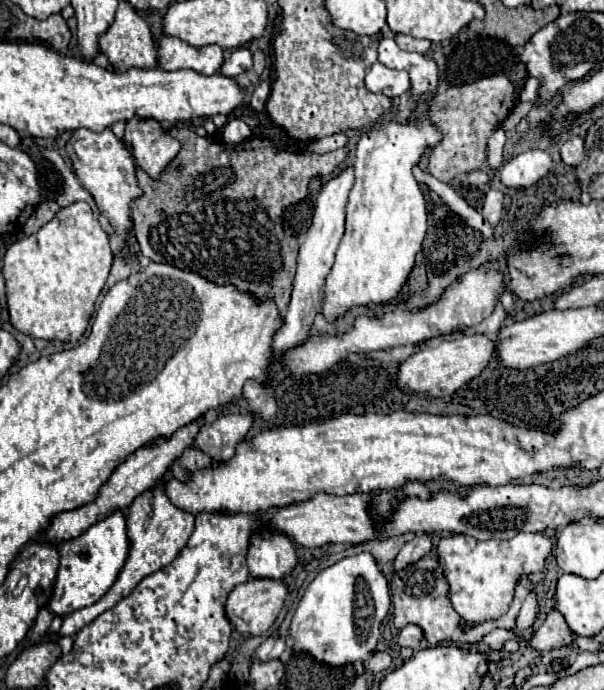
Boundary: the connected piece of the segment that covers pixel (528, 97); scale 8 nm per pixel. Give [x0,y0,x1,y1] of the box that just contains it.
[519,78,539,102]

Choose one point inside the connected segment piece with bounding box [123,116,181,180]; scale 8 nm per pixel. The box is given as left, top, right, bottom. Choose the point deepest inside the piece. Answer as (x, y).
(153, 148)

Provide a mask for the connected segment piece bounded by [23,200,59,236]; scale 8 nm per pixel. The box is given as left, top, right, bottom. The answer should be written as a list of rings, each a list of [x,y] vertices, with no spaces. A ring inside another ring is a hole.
[[[49,200],[49,202],[43,202],[33,214],[31,214],[31,218],[27,220],[27,224],[23,226],[23,234],[25,236],[31,236],[31,234],[35,234],[43,224],[47,224],[53,216],[55,216],[55,212],[59,210],[59,206],[57,206],[57,202],[55,200]]]

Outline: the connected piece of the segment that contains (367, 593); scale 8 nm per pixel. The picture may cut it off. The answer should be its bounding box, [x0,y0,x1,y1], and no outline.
[291,552,389,666]

